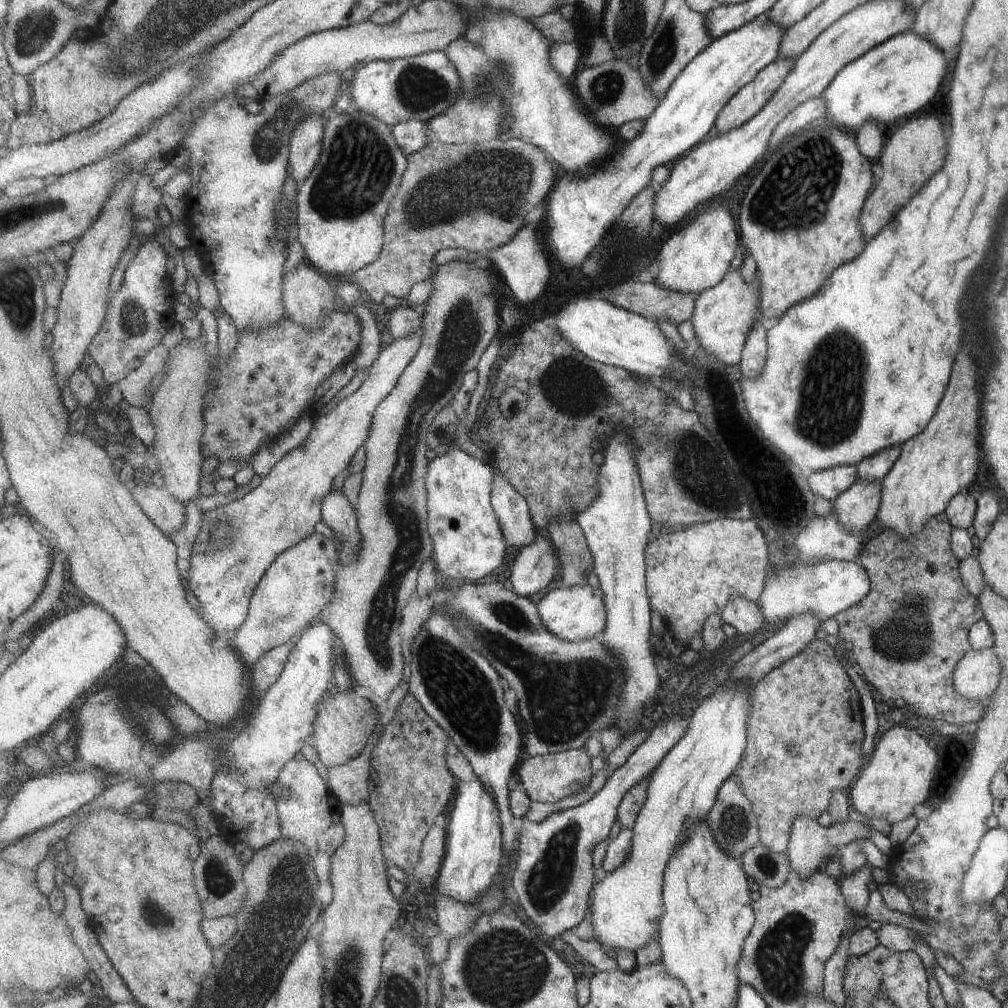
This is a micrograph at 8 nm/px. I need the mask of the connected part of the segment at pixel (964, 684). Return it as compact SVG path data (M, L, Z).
M992 650L967 651L952 672L952 685L957 694L974 701L983 701L996 690L1000 666Z

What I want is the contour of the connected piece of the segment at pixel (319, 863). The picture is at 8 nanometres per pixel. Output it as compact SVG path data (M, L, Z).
M293 759L291 762L288 762L280 772L278 780L282 787L288 790L285 795L275 795L282 826L281 839L293 839L304 844L304 847L308 848L310 859L314 862L314 867L320 880L331 878L332 858L346 841L346 826L342 820L344 804L332 793L330 787L325 784L325 780L321 778L319 770L305 759Z

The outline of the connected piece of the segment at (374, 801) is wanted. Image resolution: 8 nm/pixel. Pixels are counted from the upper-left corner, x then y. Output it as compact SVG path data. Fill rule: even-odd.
M408 693L397 707L395 717L385 726L381 738L372 750L368 804L376 815L377 822L380 823L380 837L384 855L409 875L420 864L424 840L437 822L439 812L444 812L443 808L447 808L449 796L453 794L455 777L445 764L449 739L445 730L425 712L421 703L411 693Z

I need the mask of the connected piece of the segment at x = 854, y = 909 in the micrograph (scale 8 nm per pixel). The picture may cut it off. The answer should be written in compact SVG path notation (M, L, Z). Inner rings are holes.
M869 864L839 881L839 890L846 907L853 915L863 915L868 903L867 882L872 872Z

